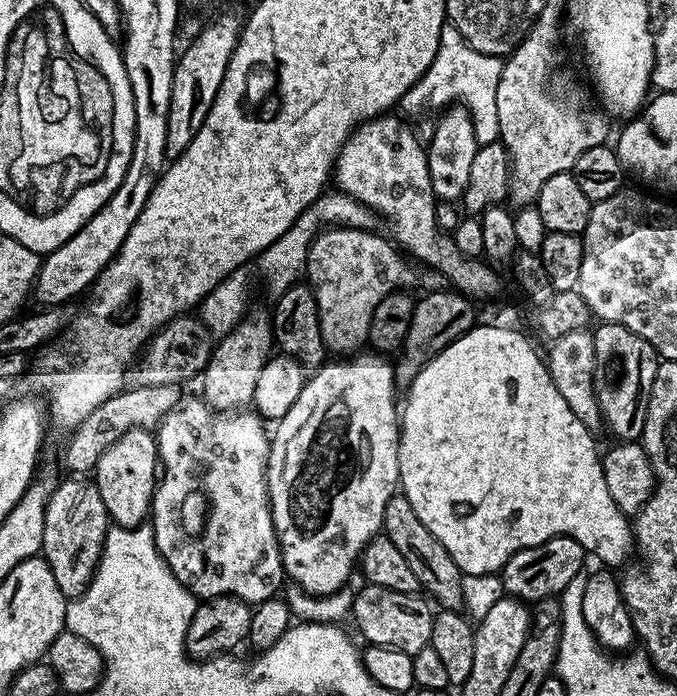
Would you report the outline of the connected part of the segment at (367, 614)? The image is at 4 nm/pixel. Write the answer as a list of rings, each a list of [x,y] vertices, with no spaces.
[[[365,583],[364,589],[352,600],[352,616],[360,627],[360,632],[372,646],[401,648],[415,654],[432,643],[433,609],[428,609],[429,601],[423,595],[399,593],[386,586]]]

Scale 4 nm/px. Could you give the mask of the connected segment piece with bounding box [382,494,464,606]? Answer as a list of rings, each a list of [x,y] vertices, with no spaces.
[[[402,494],[394,495],[390,498],[390,502],[386,502],[382,532],[405,558],[407,566],[410,566],[418,578],[421,589],[433,601],[436,599],[440,606],[463,605],[464,576],[460,567],[454,562],[454,558],[450,558],[446,546],[442,546],[442,542],[438,542],[438,538],[434,538],[434,534],[430,534],[426,526],[422,526],[422,518],[418,518],[414,506],[410,506],[410,502]]]

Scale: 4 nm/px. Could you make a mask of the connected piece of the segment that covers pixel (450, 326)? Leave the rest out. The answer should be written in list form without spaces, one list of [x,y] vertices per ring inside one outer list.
[[[455,291],[432,292],[429,296],[416,300],[416,309],[410,318],[410,330],[406,334],[402,345],[404,357],[394,368],[397,385],[407,386],[412,383],[418,370],[430,358],[434,358],[450,342],[454,342],[462,334],[466,334],[477,323],[478,317],[472,307],[473,301],[469,297]]]

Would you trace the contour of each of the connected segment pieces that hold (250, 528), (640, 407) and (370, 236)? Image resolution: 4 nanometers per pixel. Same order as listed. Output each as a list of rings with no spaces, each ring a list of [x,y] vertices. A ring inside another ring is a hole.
[[[181,399],[179,404],[175,404],[162,418],[162,422],[155,429],[156,451],[159,463],[162,465],[162,475],[156,485],[156,493],[152,495],[152,510],[150,513],[150,527],[152,537],[156,539],[156,548],[160,551],[160,556],[168,564],[170,571],[182,582],[182,586],[187,588],[193,596],[197,598],[207,598],[210,596],[236,596],[239,600],[244,600],[253,606],[261,604],[263,600],[271,600],[277,595],[280,583],[285,583],[284,563],[280,557],[280,543],[274,530],[272,521],[272,511],[268,501],[268,483],[266,482],[266,470],[268,469],[268,446],[270,443],[270,432],[265,421],[261,419],[255,411],[237,410],[235,412],[218,412],[205,404],[203,399],[188,400]]]
[[[600,322],[595,325],[592,337],[596,359],[592,385],[596,399],[600,402],[601,413],[606,417],[607,423],[608,420],[612,423],[617,441],[639,441],[644,434],[650,386],[654,386],[657,354],[650,342],[638,338],[638,334],[634,334],[634,330],[626,330],[626,326]]]
[[[332,226],[321,231],[312,241],[308,251],[306,276],[316,294],[325,349],[348,350],[360,343],[363,345],[368,339],[374,310],[380,305],[382,298],[409,287],[413,265],[387,239],[384,241],[382,237],[375,236],[376,234],[375,231],[359,226]]]

